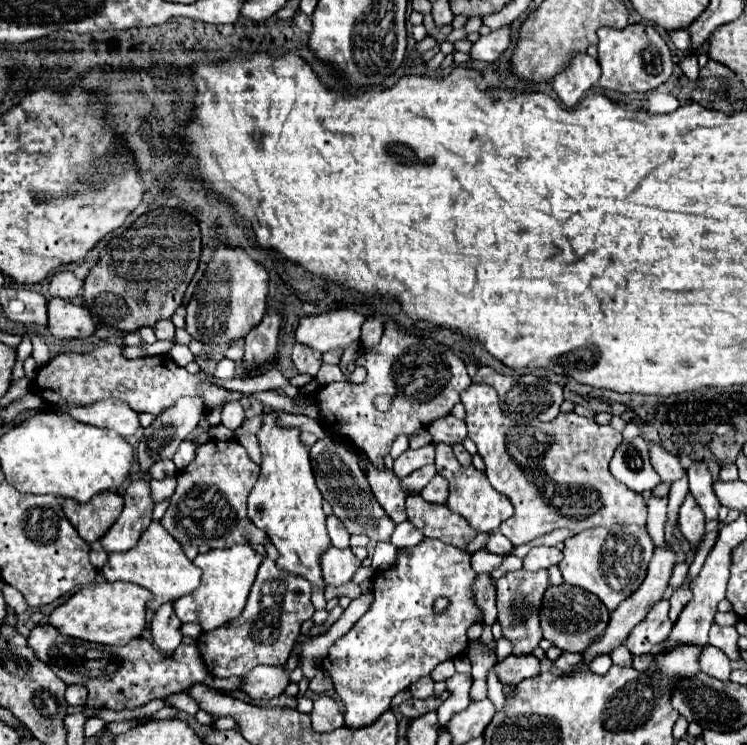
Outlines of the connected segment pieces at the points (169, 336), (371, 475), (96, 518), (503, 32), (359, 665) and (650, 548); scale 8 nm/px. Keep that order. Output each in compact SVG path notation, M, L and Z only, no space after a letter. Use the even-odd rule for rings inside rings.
M160 320L156 326L154 326L154 332L156 332L156 338L158 340L174 340L174 324L172 320Z
M372 464L368 466L366 472L368 484L376 496L376 500L380 502L380 506L384 508L384 512L390 516L390 520L394 524L400 524L406 520L406 510L404 510L404 500L406 494L400 488L400 480L396 478L396 474L392 474L390 470L378 470Z
M102 492L102 496L94 496L84 504L76 500L64 500L64 514L76 532L88 542L100 540L108 528L116 522L124 506L124 500L116 492Z
M502 26L498 30L492 30L488 36L480 36L478 42L474 42L470 56L474 60L482 62L494 62L500 58L500 54L510 46L510 26Z
M424 538L412 548L398 550L394 564L376 574L370 610L346 636L330 646L322 660L322 668L334 680L334 688L346 704L346 726L362 728L372 724L390 708L396 692L428 676L440 662L466 652L466 632L482 618L472 592L474 582L476 572L470 566L470 554L434 538ZM438 596L450 600L446 612L440 616L432 612L432 602Z
M614 524L610 528L582 530L580 534L566 538L562 554L564 560L558 564L558 568L564 582L596 594L612 612L644 582L650 558L654 554L654 544L644 526Z

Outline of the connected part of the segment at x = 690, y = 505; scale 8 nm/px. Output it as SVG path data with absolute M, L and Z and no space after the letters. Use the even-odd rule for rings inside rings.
M688 494L686 500L684 500L684 504L682 504L682 508L680 508L678 528L680 528L680 532L684 534L684 538L686 538L696 550L698 550L698 548L702 546L702 542L704 542L704 534L706 534L704 524L706 524L706 520L704 520L704 514L702 514L700 506L698 506L696 500Z

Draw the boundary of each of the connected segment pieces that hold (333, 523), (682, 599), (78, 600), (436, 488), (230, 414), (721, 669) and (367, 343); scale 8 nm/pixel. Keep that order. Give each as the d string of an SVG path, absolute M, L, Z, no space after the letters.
M328 516L326 526L328 526L328 534L330 534L330 540L332 540L332 546L336 546L336 548L348 548L350 546L350 542L348 542L350 534L346 532L344 524L340 522L340 518Z
M676 588L674 592L672 592L672 596L670 596L670 620L672 622L676 622L678 620L678 616L680 616L680 612L684 610L684 606L690 602L690 598L692 598L692 590L690 588Z
M104 582L92 588L78 590L72 594L62 606L58 606L48 622L54 624L62 634L74 636L86 642L108 644L108 646L124 646L134 638L140 638L146 626L146 602L152 600L152 592L126 584L126 582Z
M436 474L428 484L426 488L420 492L420 496L426 500L426 502L436 502L436 504L444 504L446 502L446 496L448 496L448 484L446 480Z
M228 402L222 408L222 424L230 430L236 430L244 420L244 408L240 406L240 402Z
M706 646L702 656L700 656L700 668L702 672L706 672L712 678L718 678L720 682L728 682L730 680L730 660L724 656L722 650L714 648L714 646Z
M368 318L362 326L362 344L364 348L374 348L378 346L380 338L382 338L382 332L384 332L384 326L380 320L372 320Z

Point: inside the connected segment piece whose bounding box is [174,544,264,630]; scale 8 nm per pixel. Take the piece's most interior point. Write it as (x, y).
(227, 575)

